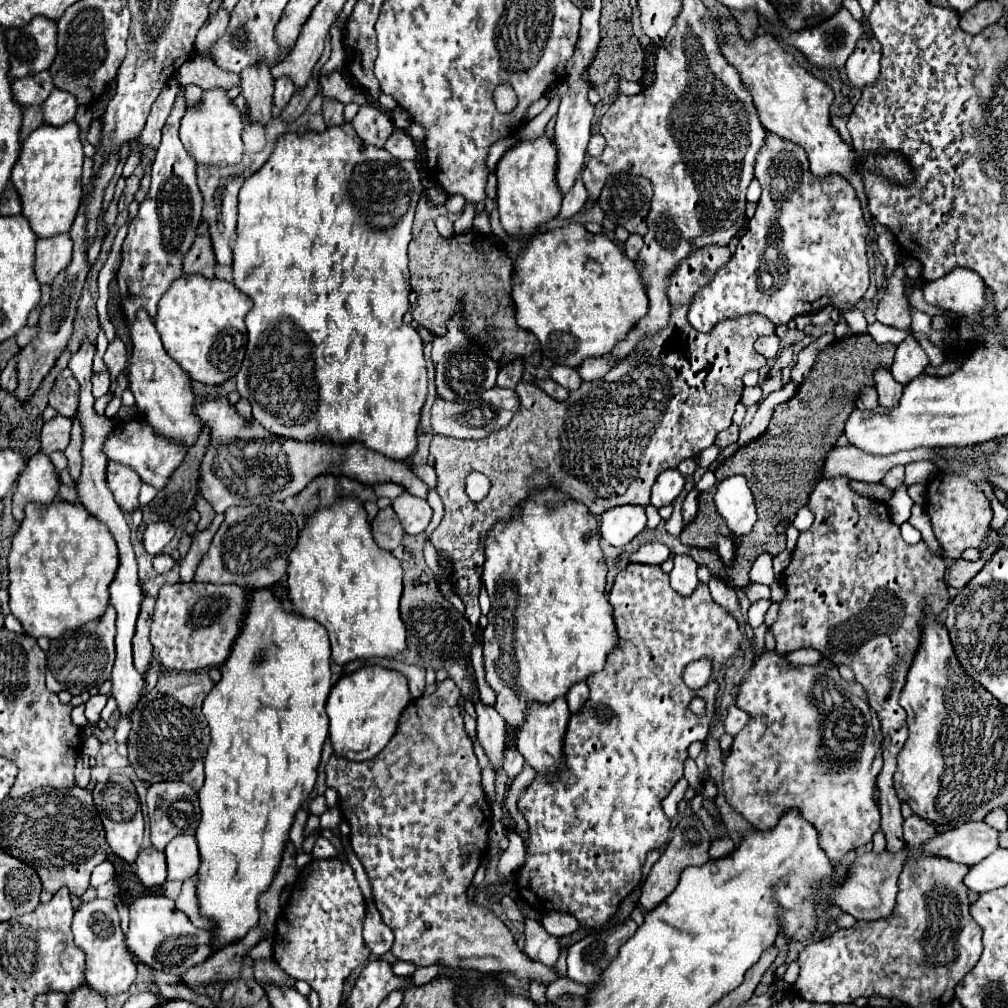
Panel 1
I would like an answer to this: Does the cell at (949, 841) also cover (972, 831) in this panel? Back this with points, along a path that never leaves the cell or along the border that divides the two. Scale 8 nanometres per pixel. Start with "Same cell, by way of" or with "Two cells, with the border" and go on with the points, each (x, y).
Same cell, by way of (960, 837)

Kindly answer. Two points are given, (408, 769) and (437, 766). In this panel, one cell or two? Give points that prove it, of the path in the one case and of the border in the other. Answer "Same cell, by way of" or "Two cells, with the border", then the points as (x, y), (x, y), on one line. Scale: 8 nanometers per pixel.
Same cell, by way of (429, 772)

